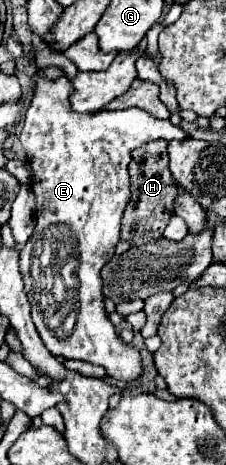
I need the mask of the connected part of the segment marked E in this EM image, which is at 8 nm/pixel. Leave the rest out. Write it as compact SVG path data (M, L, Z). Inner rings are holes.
M40 75L20 133L24 155L34 171L32 191L36 195L36 227L20 251L24 291L32 305L36 329L52 355L102 365L110 377L132 381L142 373L140 353L134 345L124 345L122 339L118 339L114 325L108 319L100 271L112 259L120 241L120 219L130 199L128 165L132 161L132 151L152 139L182 141L188 135L182 127L134 107L122 111L102 109L98 113L76 113L70 107L72 91L74 87L66 75L56 79ZM54 245L70 245L78 251L78 287L70 289L70 295L56 303L56 307L78 309L62 313L62 323L48 323L48 309L42 309L54 307L52 297L46 295L42 277L42 269L56 249ZM70 317L76 321L70 323Z

